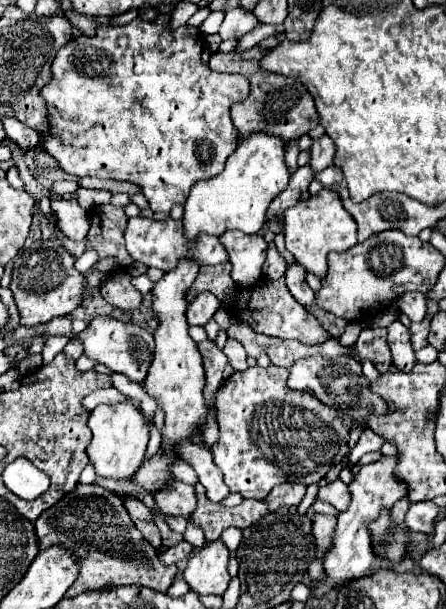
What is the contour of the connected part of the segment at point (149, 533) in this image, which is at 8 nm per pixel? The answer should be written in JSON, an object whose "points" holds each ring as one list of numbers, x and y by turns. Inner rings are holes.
{"points":[[136,520,134,522,136,524,136,528,142,532,142,536,156,548,156,550,160,550,164,544,162,544,162,536,160,536,160,530,158,530,158,526,154,524,154,522,144,522,144,520]]}

